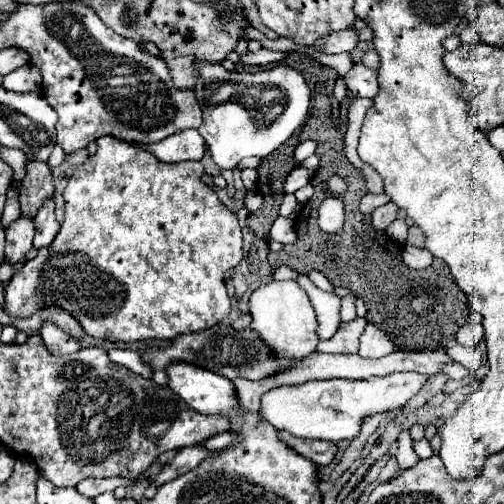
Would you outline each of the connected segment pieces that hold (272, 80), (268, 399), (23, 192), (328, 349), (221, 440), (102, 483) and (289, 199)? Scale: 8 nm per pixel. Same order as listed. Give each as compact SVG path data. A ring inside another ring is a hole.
M196 65L200 69L200 81L196 83L196 99L202 107L204 113L204 123L200 125L200 135L206 139L208 149L212 153L214 163L220 169L234 169L244 157L268 157L272 151L276 151L308 117L308 107L310 107L310 89L302 77L292 67L274 67L262 73L236 73L236 71L226 71L222 65ZM230 85L230 97L224 103L216 103L214 95L218 89Z
M392 373L388 377L372 377L362 381L328 379L308 381L294 387L282 385L262 397L262 417L278 431L288 431L296 437L326 439L334 443L352 441L360 433L364 417L402 409L426 381L428 377L420 377L420 373Z
M26 159L26 177L20 183L20 207L24 215L36 217L38 207L44 203L44 199L52 197L54 183L50 169L44 161Z
M356 317L350 323L344 323L340 327L340 333L328 341L320 341L318 349L320 353L358 353L360 345L360 335L362 335L362 325L366 319Z
M220 433L220 435L210 437L210 439L204 441L202 445L204 445L206 449L210 449L210 451L218 451L218 449L224 449L224 447L232 445L234 439L236 439L236 435L232 435L232 433Z
M112 477L112 478L88 478L80 481L76 486L76 490L86 497L96 497L100 493L106 491L114 491L116 487L132 487L136 485L138 479L126 479L126 477Z
M284 195L284 201L282 201L282 205L280 205L280 215L282 215L282 217L290 217L290 215L296 211L296 207L298 207L296 197L294 197L294 195Z

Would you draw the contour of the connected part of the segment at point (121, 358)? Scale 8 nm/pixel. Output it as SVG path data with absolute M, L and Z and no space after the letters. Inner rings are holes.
M110 349L108 355L110 355L110 361L116 361L116 363L128 367L130 371L142 375L144 379L152 379L152 375L154 375L154 371L140 359L140 355L138 355L136 351L128 351L128 349Z

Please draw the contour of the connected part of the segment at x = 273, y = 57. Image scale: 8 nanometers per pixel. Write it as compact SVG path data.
M262 48L257 52L248 53L240 57L241 63L246 65L267 65L273 62L279 62L284 60L288 56L289 52L279 52Z

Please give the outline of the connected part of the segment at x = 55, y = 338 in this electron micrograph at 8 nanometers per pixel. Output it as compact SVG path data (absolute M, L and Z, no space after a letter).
M44 323L44 327L40 329L40 337L44 339L44 345L48 345L48 351L52 355L70 355L80 351L80 345L76 343L76 339L60 331L54 323Z

